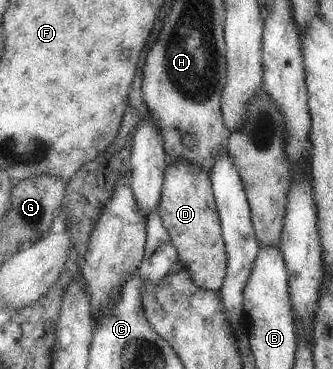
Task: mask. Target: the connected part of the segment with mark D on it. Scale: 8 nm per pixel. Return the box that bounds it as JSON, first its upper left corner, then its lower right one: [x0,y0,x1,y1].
[157,160,226,291]

